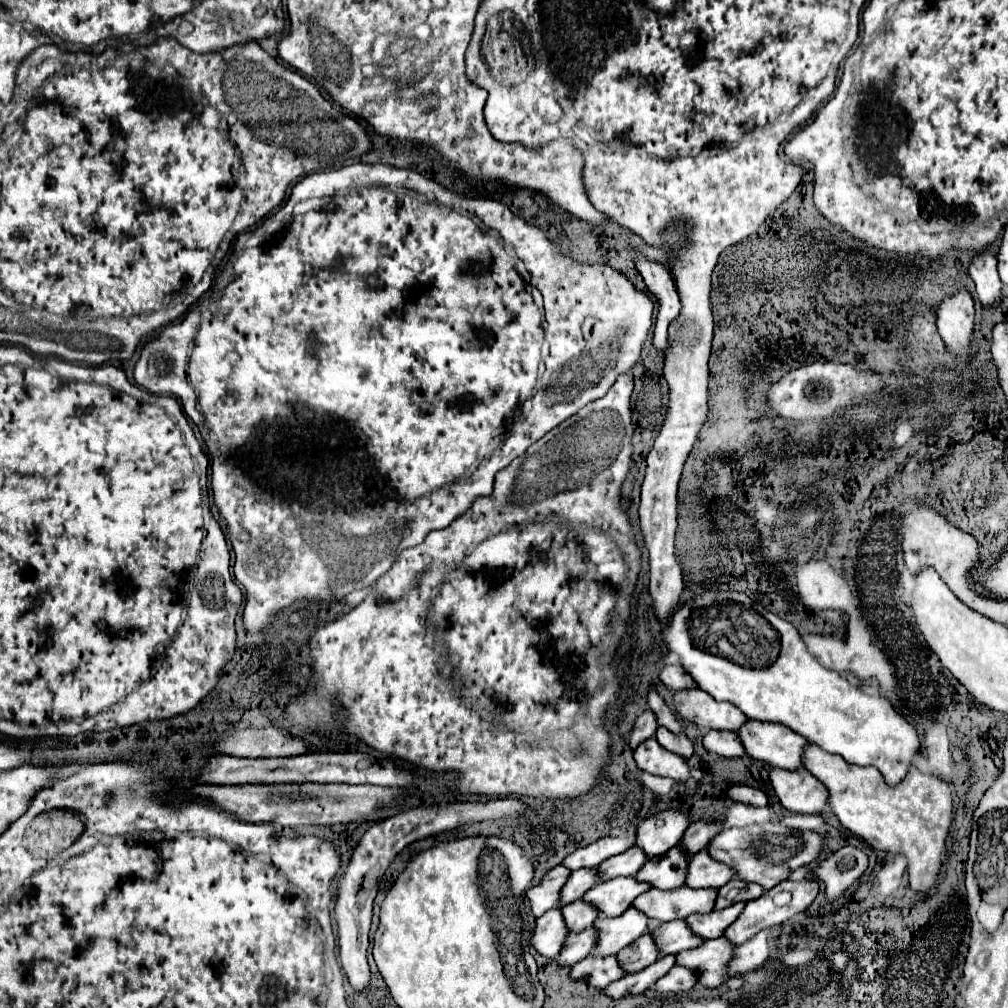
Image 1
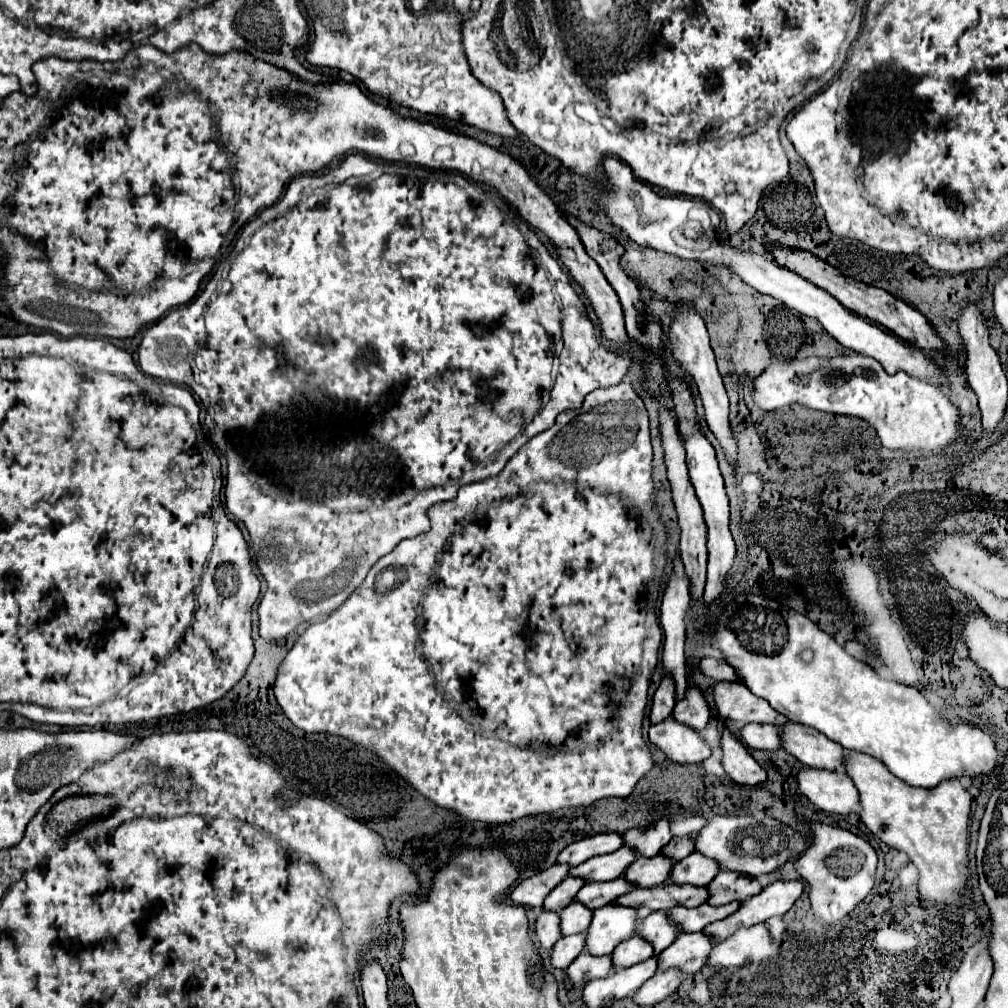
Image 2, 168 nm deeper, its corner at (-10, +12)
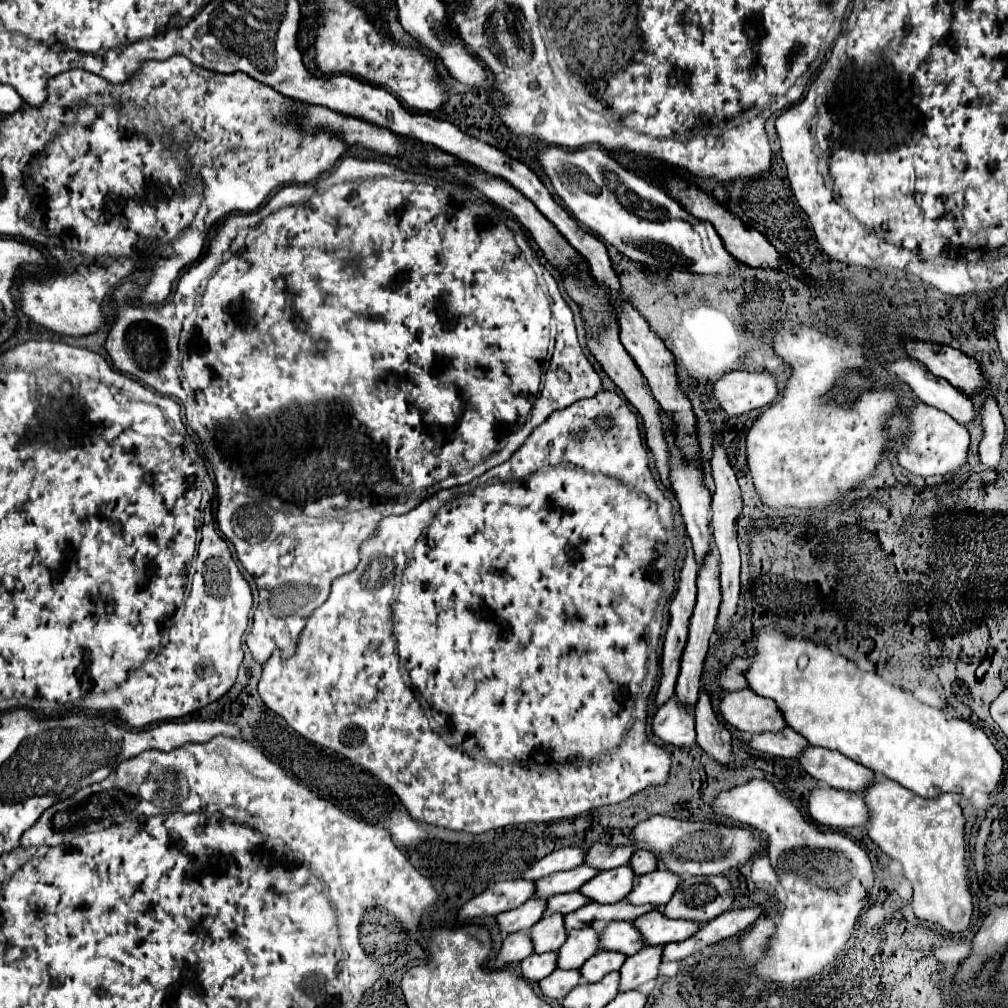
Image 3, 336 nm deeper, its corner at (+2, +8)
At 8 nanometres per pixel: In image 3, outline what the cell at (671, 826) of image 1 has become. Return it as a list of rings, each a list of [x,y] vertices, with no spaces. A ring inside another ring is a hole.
[[[594,844],[586,852],[586,864],[590,864],[592,868],[598,868],[598,872],[612,870],[612,868],[624,866],[630,860],[634,850],[636,850],[634,846],[612,848],[612,846],[606,846],[606,844]]]

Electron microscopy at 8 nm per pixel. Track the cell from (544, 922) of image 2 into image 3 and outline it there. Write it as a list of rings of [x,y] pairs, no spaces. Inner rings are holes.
[[[522,932],[510,934],[504,938],[496,958],[488,962],[488,968],[506,968],[510,964],[518,964],[524,958],[528,958],[532,952],[534,952],[534,946],[528,934],[522,934]]]

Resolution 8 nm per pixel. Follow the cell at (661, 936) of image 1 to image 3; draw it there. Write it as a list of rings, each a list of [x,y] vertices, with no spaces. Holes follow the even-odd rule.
[[[610,922],[600,934],[600,950],[634,954],[644,948],[644,942],[632,922]]]

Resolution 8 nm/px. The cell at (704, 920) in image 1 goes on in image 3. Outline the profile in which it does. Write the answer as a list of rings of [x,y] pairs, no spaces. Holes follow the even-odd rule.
[[[654,910],[646,916],[640,916],[632,922],[634,928],[638,928],[642,940],[646,940],[646,946],[662,946],[668,942],[682,942],[690,938],[692,932],[698,930],[698,924],[690,920],[670,920],[662,916],[662,912]]]

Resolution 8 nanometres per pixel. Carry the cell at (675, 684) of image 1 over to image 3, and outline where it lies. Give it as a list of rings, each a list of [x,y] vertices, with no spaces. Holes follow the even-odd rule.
[[[736,658],[728,668],[726,668],[726,676],[720,680],[722,688],[724,690],[742,690],[742,688],[748,688],[746,684],[746,668],[750,666],[750,660],[748,658]]]

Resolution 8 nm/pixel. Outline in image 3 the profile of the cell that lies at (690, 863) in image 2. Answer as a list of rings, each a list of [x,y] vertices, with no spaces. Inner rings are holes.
[[[666,870],[648,872],[644,876],[638,876],[638,882],[632,888],[630,896],[626,896],[626,900],[630,904],[654,904],[656,910],[662,910],[668,904],[674,890],[678,888],[678,882],[680,878],[672,872]]]

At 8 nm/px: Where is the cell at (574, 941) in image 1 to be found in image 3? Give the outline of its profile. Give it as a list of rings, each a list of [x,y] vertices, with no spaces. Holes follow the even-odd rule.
[[[556,952],[546,954],[530,954],[526,960],[520,962],[522,978],[530,982],[540,982],[544,976],[548,976],[552,970],[556,970]]]

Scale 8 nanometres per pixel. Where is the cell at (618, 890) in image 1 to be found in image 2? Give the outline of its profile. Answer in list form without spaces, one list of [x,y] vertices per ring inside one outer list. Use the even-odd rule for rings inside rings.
[[[618,876],[618,880],[608,880],[606,884],[594,884],[594,882],[586,882],[584,888],[578,892],[578,900],[588,906],[590,910],[602,908],[606,904],[610,904],[612,900],[616,900],[618,896],[630,892],[634,888],[634,882],[626,880],[624,876]]]

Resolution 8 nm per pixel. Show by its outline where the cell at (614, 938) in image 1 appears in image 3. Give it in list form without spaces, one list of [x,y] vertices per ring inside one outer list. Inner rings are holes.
[[[592,928],[570,930],[566,942],[558,950],[556,966],[560,970],[580,970],[582,964],[598,952],[598,940],[600,934]]]

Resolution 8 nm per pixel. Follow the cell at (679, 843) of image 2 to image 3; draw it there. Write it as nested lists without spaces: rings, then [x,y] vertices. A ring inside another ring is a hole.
[[[636,850],[634,856],[630,858],[628,866],[632,868],[632,872],[636,876],[642,876],[646,872],[656,870],[656,860],[654,860],[654,854],[652,852],[648,852],[648,850]]]

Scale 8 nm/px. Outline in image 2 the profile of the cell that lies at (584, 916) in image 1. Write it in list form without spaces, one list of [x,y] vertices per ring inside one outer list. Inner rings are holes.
[[[578,900],[570,902],[562,912],[560,912],[560,928],[562,928],[562,936],[570,936],[576,932],[584,932],[590,926],[594,912],[590,908],[586,908],[584,904],[580,904]]]

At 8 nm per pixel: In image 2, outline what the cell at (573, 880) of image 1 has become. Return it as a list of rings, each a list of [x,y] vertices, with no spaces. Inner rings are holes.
[[[566,876],[544,900],[542,910],[554,910],[560,912],[562,908],[566,908],[578,894],[578,890],[584,886],[584,880],[578,880],[578,876]]]

